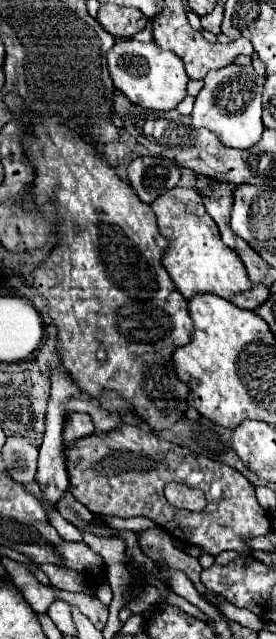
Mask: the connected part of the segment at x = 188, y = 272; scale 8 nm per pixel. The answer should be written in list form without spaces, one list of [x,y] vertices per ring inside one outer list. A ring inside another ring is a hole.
[[[172,188],[152,202],[152,210],[158,218],[160,234],[170,242],[162,264],[186,300],[196,294],[216,294],[228,300],[232,294],[252,288],[240,256],[222,242],[218,226],[206,214],[202,198],[196,190]]]

